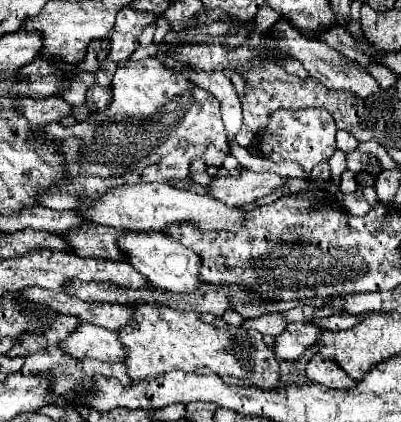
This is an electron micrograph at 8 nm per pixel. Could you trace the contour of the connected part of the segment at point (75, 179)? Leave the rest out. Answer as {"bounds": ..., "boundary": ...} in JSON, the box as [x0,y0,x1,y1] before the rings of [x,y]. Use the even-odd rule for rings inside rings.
{"bounds":[40,57,230,209],"boundary":[[[154,57],[142,61],[120,61],[114,73],[112,85],[112,103],[106,111],[94,113],[86,121],[74,127],[64,128],[60,123],[48,124],[46,137],[54,137],[62,141],[62,153],[66,153],[68,175],[72,183],[62,189],[62,193],[54,191],[50,195],[40,197],[40,205],[50,209],[76,209],[78,195],[86,199],[98,199],[100,193],[106,193],[112,187],[120,187],[126,183],[172,183],[172,181],[190,181],[190,163],[194,159],[202,159],[206,165],[222,167],[226,155],[230,153],[228,137],[224,131],[224,123],[220,117],[220,101],[206,89],[184,81],[184,75],[170,73],[162,63]]]}

